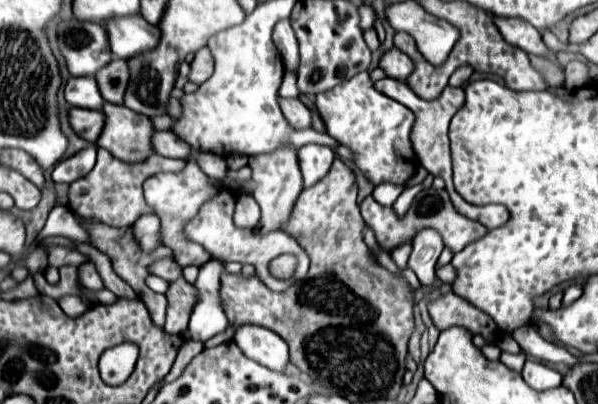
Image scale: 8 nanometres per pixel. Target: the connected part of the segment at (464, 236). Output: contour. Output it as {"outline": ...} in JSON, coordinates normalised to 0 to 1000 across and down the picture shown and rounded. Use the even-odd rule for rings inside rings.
{"outline":[[[719,463],[716,473],[709,468],[706,478],[696,483],[696,493],[689,498],[689,512],[679,522],[676,537],[662,537],[659,517],[656,512],[642,512],[635,502],[629,502],[622,493],[622,483],[615,483],[605,502],[602,502],[602,522],[605,522],[605,537],[612,547],[612,557],[625,572],[625,587],[632,597],[632,606],[642,616],[642,621],[656,621],[682,597],[689,597],[706,567],[726,567],[739,582],[739,597],[742,597],[742,611],[749,611],[756,626],[766,626],[773,621],[783,601],[803,592],[816,567],[793,547],[793,542],[783,542],[776,532],[769,532],[763,522],[763,512],[756,507],[753,488],[749,488],[749,473],[746,468],[726,468]]]}

